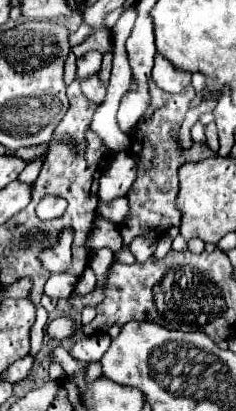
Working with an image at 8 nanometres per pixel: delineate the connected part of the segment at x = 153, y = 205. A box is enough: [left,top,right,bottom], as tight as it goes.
[119,83,217,245]

